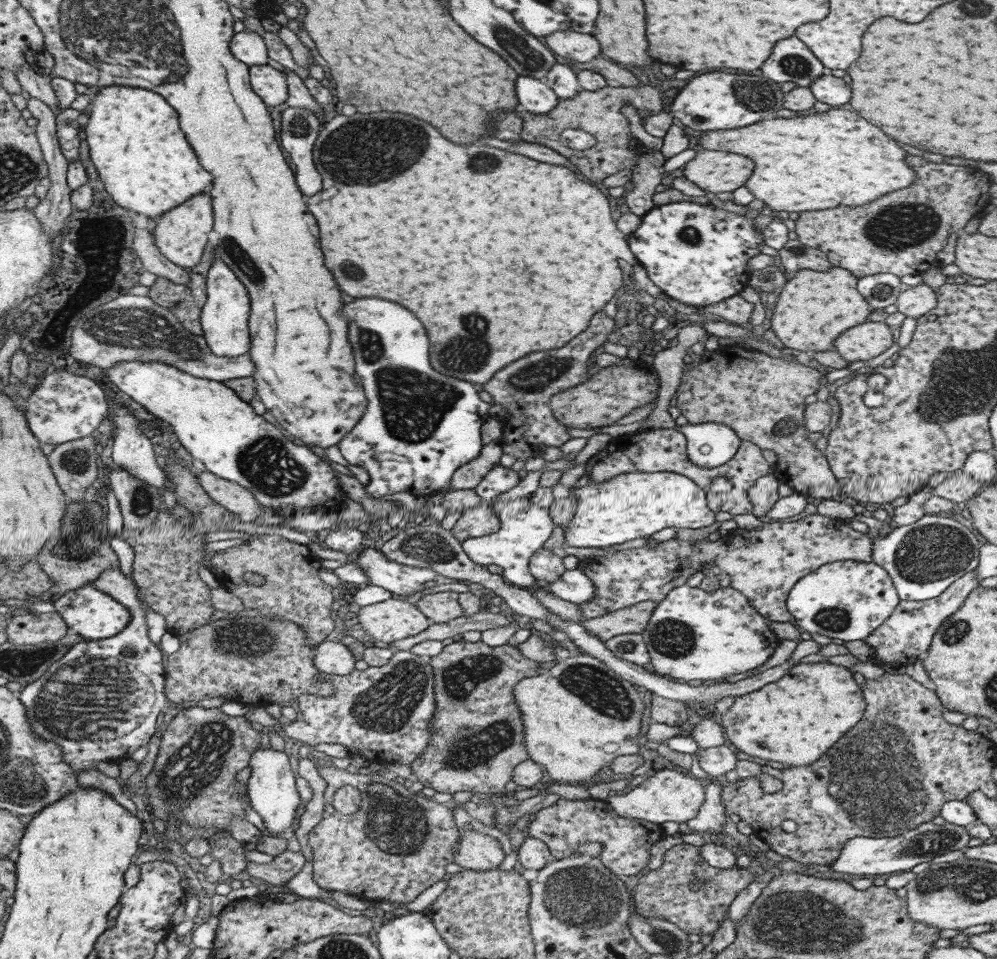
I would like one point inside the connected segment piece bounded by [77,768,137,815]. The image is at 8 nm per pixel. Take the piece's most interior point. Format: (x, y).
(93, 778)

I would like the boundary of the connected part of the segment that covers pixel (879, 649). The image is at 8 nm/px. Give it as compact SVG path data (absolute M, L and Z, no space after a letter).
M970 571L955 580L945 592L935 598L898 603L894 612L864 640L874 648L873 661L877 664L897 662L906 667L914 664L916 658L928 650L935 630L946 620L947 616L954 614L962 606L970 592L979 586L979 581L976 571Z

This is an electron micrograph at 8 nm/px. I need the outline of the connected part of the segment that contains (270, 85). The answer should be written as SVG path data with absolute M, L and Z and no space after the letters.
M268 65L249 66L249 81L252 90L260 96L267 107L275 107L288 98L287 80L282 72Z

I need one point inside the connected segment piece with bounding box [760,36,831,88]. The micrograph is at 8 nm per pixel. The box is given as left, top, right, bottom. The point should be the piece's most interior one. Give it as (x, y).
(792, 61)

